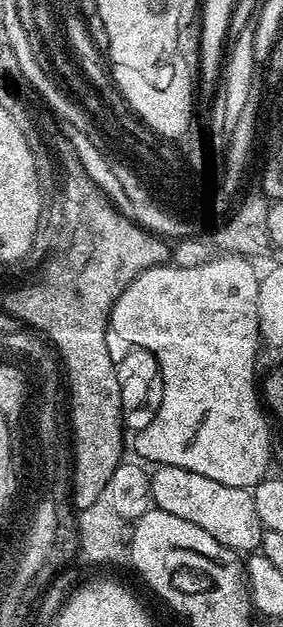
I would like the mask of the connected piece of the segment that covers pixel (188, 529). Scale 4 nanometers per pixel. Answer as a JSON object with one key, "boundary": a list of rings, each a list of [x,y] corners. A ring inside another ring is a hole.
{"boundary":[[[156,508],[147,511],[134,523],[133,540],[127,547],[127,556],[129,560],[131,558],[134,568],[149,590],[152,590],[155,584],[163,584],[163,576],[170,574],[171,556],[183,556],[183,552],[187,552],[187,556],[207,555],[211,564],[219,564],[219,568],[227,568],[227,572],[231,572],[231,564],[235,564],[235,580],[247,580],[238,553],[220,544],[203,528]],[[175,548],[179,548],[179,552],[175,552]]]}

